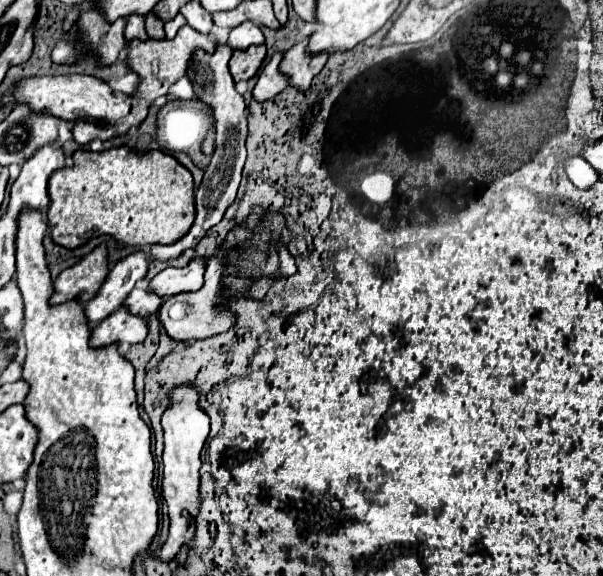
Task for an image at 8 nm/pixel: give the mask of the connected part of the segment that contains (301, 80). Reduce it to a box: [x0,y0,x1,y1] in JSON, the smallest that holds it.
[280,38,330,90]

